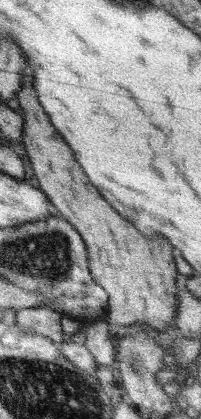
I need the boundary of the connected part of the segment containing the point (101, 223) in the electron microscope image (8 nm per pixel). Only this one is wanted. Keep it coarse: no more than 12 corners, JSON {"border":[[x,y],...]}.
{"border":[[20,88],[38,189],[87,246],[110,327],[167,331],[178,310],[171,243],[103,199]]}

